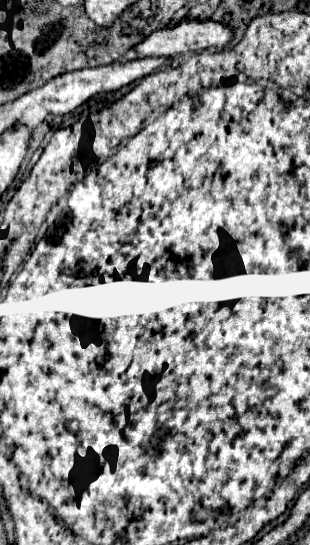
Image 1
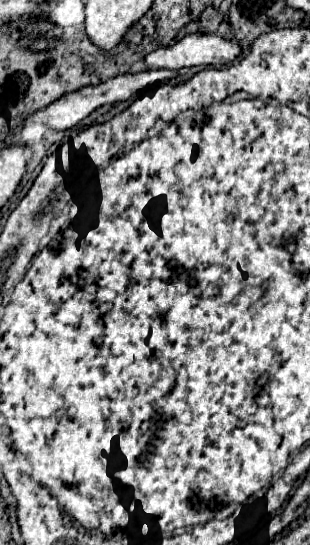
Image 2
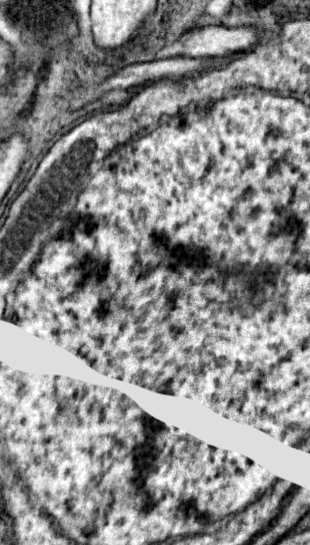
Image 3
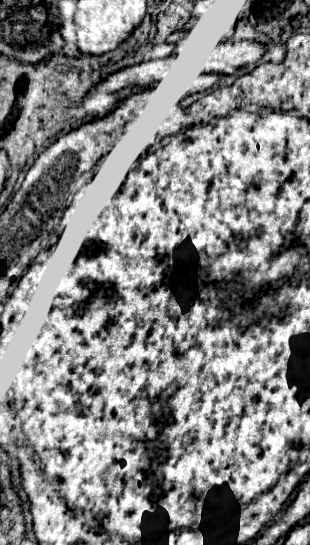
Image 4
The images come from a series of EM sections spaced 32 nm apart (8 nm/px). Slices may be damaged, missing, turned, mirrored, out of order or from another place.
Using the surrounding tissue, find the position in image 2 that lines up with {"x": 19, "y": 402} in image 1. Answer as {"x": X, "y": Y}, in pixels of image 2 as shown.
{"x": 18, "y": 394}

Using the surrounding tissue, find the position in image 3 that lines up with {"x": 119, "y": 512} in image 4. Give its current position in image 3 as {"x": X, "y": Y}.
{"x": 107, "y": 526}

